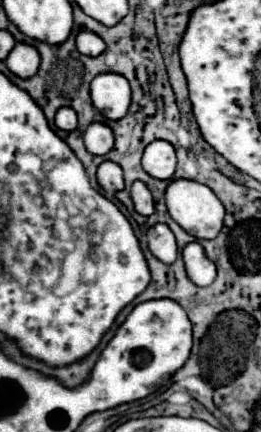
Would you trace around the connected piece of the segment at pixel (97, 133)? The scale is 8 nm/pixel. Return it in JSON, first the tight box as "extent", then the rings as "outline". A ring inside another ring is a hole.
{"extent":[84,123,114,155],"outline":[[[92,123],[84,131],[84,143],[92,155],[106,155],[114,147],[114,133],[106,123]]]}

